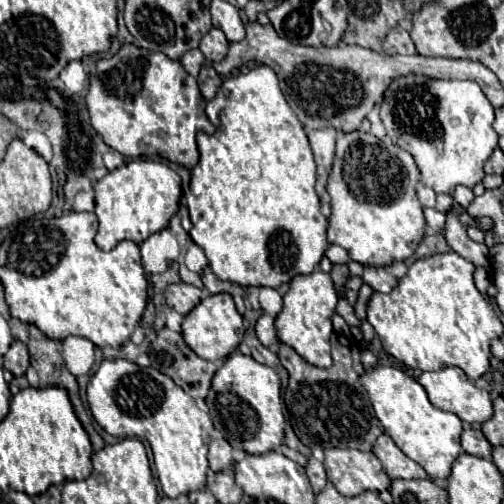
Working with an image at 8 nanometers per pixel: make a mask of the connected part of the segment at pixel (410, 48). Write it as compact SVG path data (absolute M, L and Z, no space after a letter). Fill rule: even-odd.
M396 25L394 29L390 29L390 33L384 39L384 53L388 55L414 55L414 43L410 39L410 33L406 29L402 29L400 25Z

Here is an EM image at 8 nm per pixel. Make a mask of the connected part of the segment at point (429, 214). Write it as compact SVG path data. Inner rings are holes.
M426 207L424 213L428 219L428 226L437 233L442 233L445 225L445 213L439 213L434 207Z

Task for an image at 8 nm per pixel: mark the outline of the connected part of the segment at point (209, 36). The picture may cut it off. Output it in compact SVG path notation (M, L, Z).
M216 27L210 33L206 33L204 39L200 41L200 51L212 63L222 61L228 53L228 47L230 47L230 43L228 43L226 35L222 33L222 29L216 29Z

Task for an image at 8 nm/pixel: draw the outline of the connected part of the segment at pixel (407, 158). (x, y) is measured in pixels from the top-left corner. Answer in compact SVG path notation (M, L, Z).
M352 131L344 133L336 141L336 159L332 173L328 177L328 193L330 193L330 227L328 227L328 241L346 249L352 261L362 265L376 265L386 267L392 261L408 259L424 237L424 213L422 205L416 195L416 185L420 181L420 171L410 153L398 149L398 155L384 153L384 143L378 141L370 133Z

